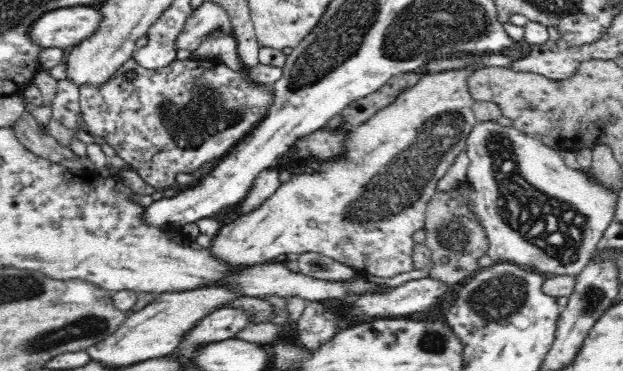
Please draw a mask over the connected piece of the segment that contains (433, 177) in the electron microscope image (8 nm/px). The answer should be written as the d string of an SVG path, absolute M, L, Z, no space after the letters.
M500 53L462 55L461 59L466 61L465 66L421 76L417 84L414 84L407 92L399 94L397 102L392 102L383 107L383 110L379 110L371 120L367 120L365 124L361 124L361 126L357 126L355 130L351 130L349 136L347 136L347 146L345 146L347 154L345 154L341 160L333 160L333 162L323 164L323 166L315 172L315 176L307 176L307 174L297 174L297 176L293 176L290 180L282 182L280 187L273 192L271 196L265 199L265 202L261 202L259 206L251 209L247 213L241 214L241 216L232 223L223 224L223 227L219 229L219 232L216 234L210 246L210 251L213 255L221 259L221 261L233 265L233 267L249 267L250 265L262 264L263 262L271 263L271 260L275 260L279 255L287 255L289 252L293 252L293 254L297 255L301 255L301 252L318 252L321 255L340 262L340 264L348 268L357 270L361 275L371 275L372 277L381 277L384 279L390 279L413 270L412 257L413 247L415 245L413 242L413 234L415 234L417 230L424 228L426 219L425 211L428 202L435 196L435 192L437 192L437 182L443 178L443 174L447 172L447 168L453 166L457 154L465 150L467 146L467 137L470 135L471 129L475 126L475 123L477 123L473 112L473 105L476 100L469 92L468 78L476 70L489 67L508 67L512 62L510 58Z

